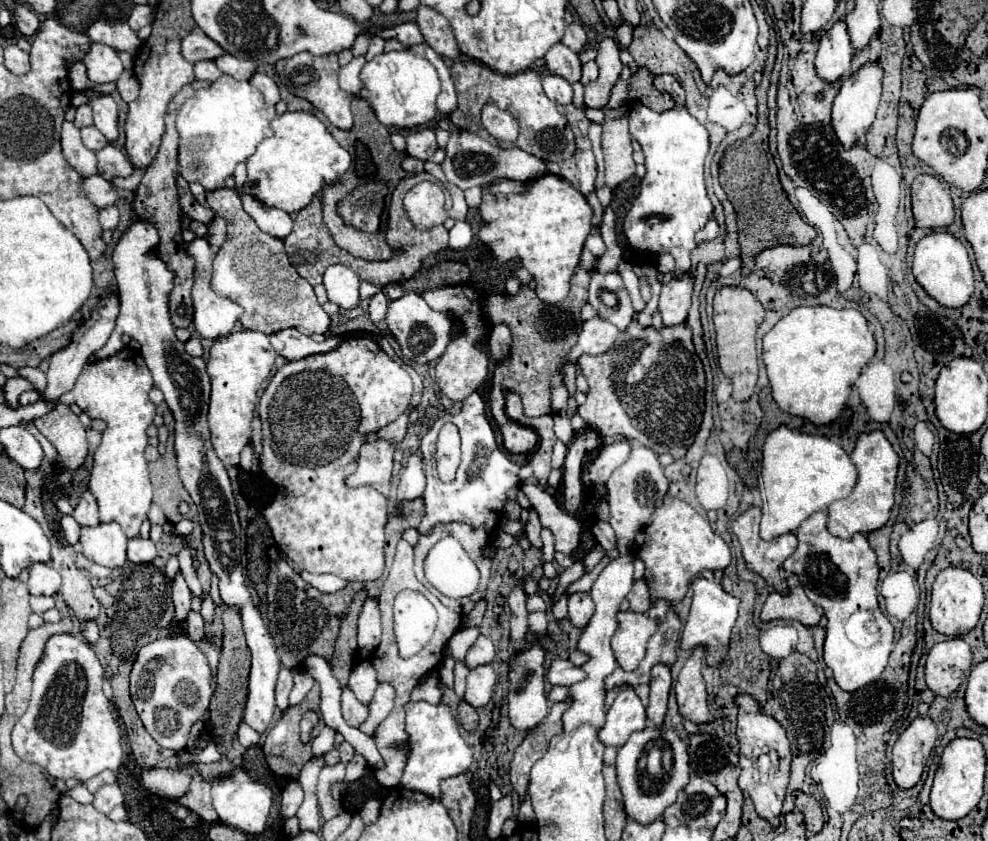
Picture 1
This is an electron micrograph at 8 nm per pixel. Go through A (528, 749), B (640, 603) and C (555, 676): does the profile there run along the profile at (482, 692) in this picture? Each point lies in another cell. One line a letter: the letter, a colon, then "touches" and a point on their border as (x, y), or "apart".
A: apart
B: apart
C: apart

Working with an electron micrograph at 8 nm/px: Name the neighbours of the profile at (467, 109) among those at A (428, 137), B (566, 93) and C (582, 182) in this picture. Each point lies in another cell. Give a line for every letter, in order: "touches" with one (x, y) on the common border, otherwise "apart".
A: apart
B: touches (544, 91)
C: touches (563, 160)

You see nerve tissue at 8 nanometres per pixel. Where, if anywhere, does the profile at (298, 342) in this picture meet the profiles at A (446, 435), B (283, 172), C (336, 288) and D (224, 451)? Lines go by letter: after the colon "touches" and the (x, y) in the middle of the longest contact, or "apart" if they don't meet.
A: apart
B: apart
C: apart
D: touches (274, 350)

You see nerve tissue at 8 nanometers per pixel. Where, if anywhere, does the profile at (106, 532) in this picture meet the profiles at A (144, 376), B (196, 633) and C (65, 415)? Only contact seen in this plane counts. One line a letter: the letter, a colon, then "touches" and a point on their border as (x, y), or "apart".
A: touches (118, 525)
B: apart
C: apart

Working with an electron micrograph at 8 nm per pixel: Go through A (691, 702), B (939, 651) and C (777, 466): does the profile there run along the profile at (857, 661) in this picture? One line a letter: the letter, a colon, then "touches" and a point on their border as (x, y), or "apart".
A: apart
B: apart
C: touches (808, 517)

